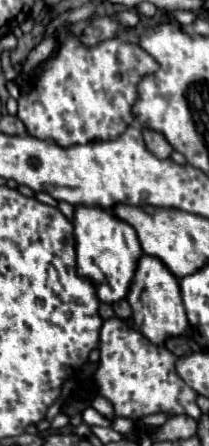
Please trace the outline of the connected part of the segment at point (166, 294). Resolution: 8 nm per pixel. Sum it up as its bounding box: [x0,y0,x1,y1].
[126,255,188,345]

